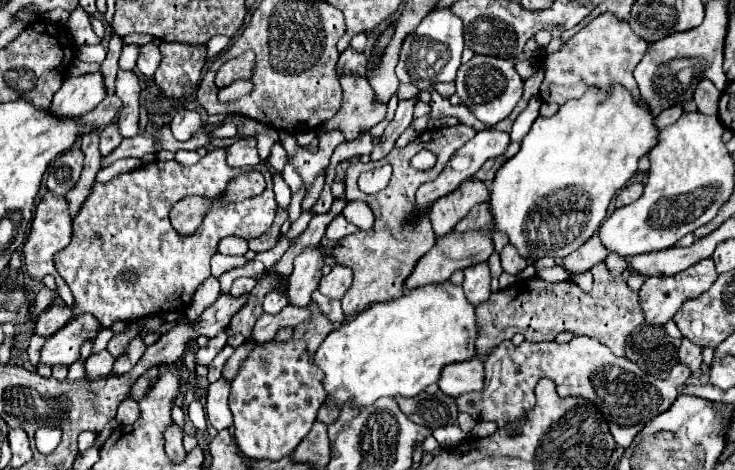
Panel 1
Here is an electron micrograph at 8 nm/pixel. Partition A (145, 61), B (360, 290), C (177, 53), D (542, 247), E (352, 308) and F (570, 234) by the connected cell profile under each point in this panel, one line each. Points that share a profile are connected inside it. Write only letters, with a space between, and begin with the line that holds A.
A
B E
C
D F

